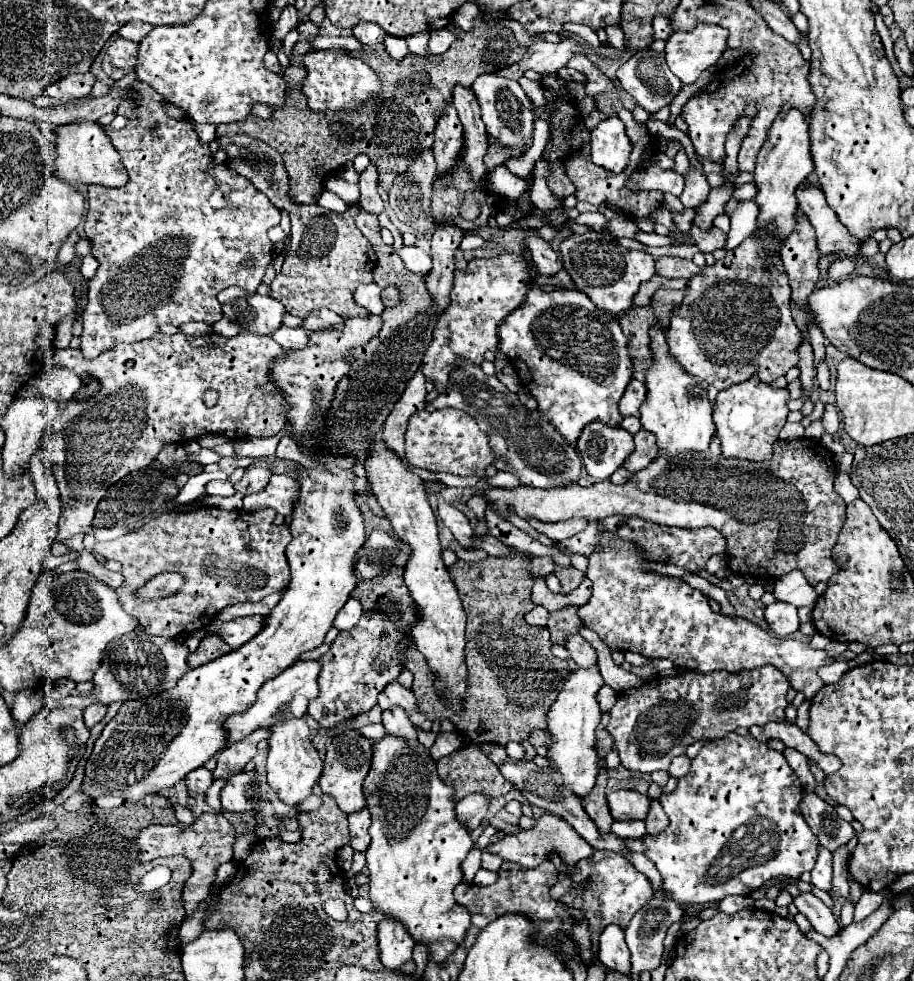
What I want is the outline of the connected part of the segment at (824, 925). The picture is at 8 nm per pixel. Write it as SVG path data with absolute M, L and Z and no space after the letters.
M801 892L799 896L793 898L793 904L797 906L797 910L801 914L805 914L809 918L815 932L819 932L823 936L835 936L839 932L839 924L835 920L833 912L811 892Z

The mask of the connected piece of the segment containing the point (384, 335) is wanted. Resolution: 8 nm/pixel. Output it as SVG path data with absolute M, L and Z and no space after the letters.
M369 212L359 214L357 228L367 236L367 240L371 242L377 254L377 268L373 272L373 282L379 284L381 288L386 288L387 284L397 284L403 292L403 300L397 306L383 310L381 314L383 328L373 340L351 350L353 362L349 366L349 372L339 380L335 388L335 396L323 420L325 430L323 430L321 446L319 446L323 450L305 452L305 454L333 456L333 458L351 456L355 462L365 464L371 452L371 446L385 424L385 418L389 416L395 402L403 394L407 382L413 378L413 374L421 366L421 356L425 354L425 348L429 346L433 328L439 318L439 308L427 294L425 278L409 272L405 264L399 260L399 256L395 254L395 250L381 242L381 234L379 234L381 226L375 214L369 214Z

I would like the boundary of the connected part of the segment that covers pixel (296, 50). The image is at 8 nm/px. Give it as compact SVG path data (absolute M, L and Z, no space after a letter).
M303 22L303 24L299 24L299 40L297 40L297 44L293 46L293 58L291 60L295 60L297 64L299 64L299 54L303 52L309 52L309 50L313 50L313 46L309 44L309 22Z

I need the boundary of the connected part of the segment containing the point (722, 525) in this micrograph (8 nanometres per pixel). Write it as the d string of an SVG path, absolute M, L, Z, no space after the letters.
M715 436L705 452L689 452L673 458L655 458L647 468L633 474L625 486L617 486L609 480L603 480L589 488L581 488L579 484L569 484L565 488L553 490L539 490L527 486L519 486L515 490L489 488L487 500L505 518L511 506L521 518L533 516L543 522L559 522L569 518L587 518L589 522L595 522L613 514L625 514L651 520L655 524L679 528L711 526L723 532L723 536L727 538L727 556L733 558L727 560L727 564L741 576L779 578L799 568L805 572L809 584L815 586L817 582L827 582L839 570L831 558L831 548L837 542L841 524L845 522L845 502L833 490L835 474L827 462L833 462L833 454L821 444L821 440L777 440L773 446L773 458L769 462L749 462L723 458L719 450L719 438Z

